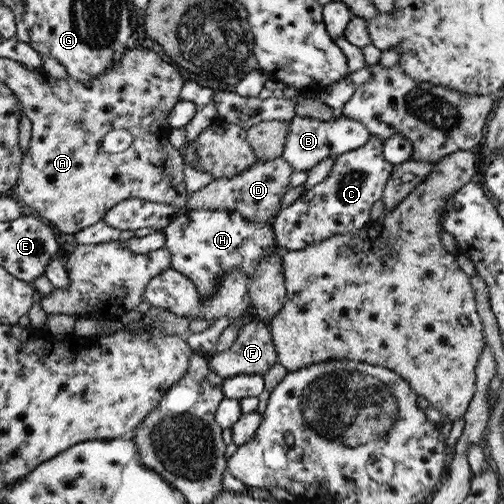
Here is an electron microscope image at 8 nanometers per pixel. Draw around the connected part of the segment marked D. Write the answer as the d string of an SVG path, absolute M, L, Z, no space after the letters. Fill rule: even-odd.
M281 157L269 160L256 159L245 170L229 178L221 177L210 181L195 192L188 193L186 211L207 210L207 211L234 211L241 215L241 219L254 222L271 222L278 214L279 203L283 195L292 190L289 186L292 166L286 163Z

